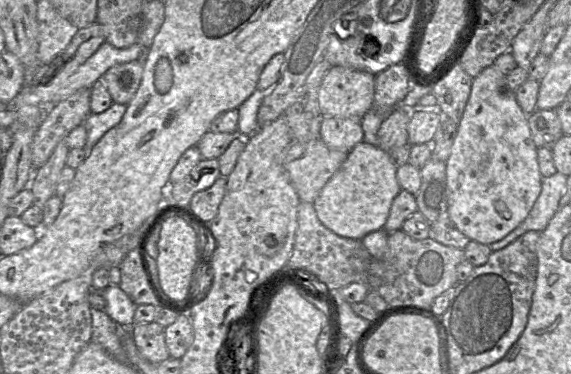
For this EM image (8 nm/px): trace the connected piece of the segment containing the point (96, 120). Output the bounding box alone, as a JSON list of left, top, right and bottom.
[83,103,127,157]

